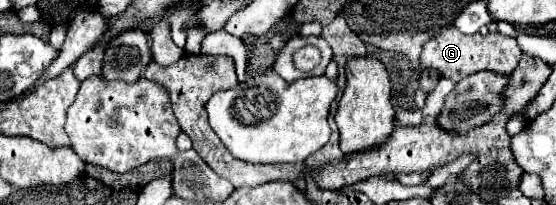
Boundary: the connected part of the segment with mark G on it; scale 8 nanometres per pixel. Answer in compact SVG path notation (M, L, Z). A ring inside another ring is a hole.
M446 27L440 33L436 33L428 43L424 43L422 53L420 53L420 61L424 67L436 69L442 77L458 83L460 79L464 79L472 73L484 71L484 69L500 73L500 75L512 73L520 55L522 55L522 51L520 51L516 39L504 37L500 33L488 33L486 37L480 33L464 35L456 27Z

